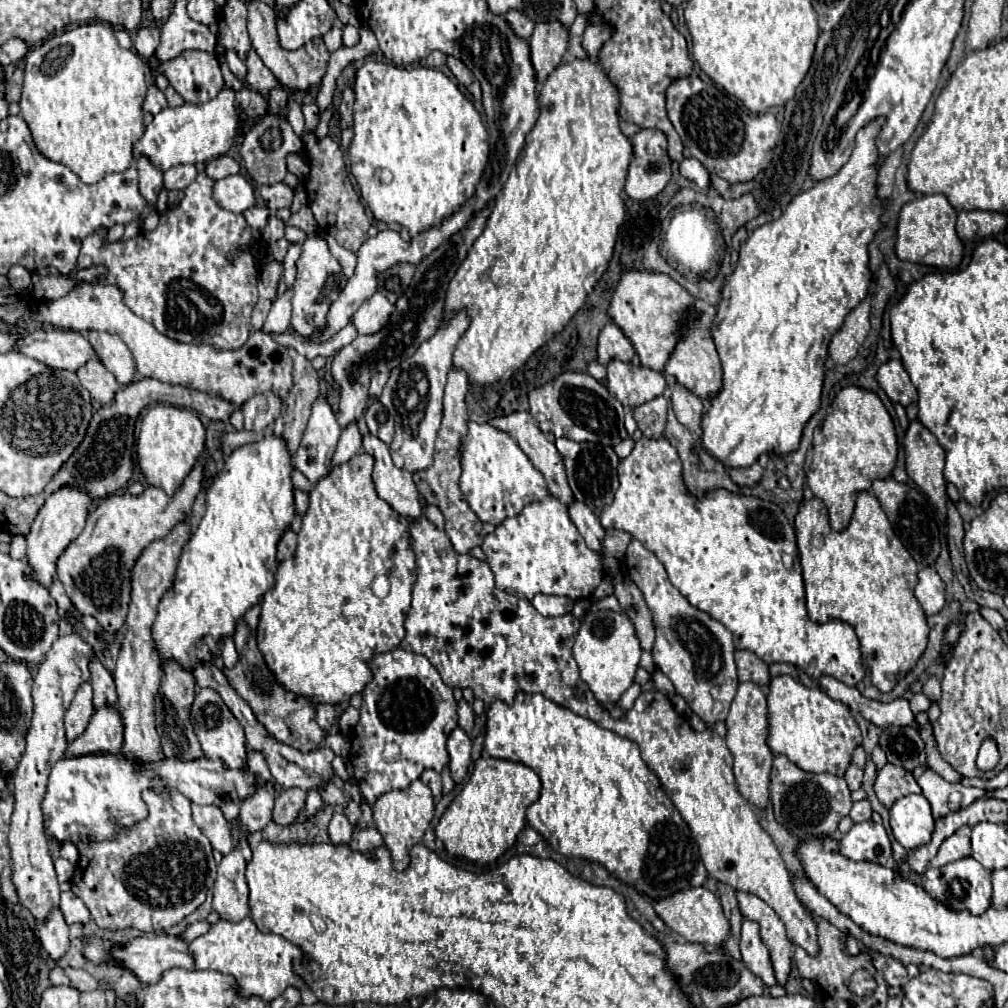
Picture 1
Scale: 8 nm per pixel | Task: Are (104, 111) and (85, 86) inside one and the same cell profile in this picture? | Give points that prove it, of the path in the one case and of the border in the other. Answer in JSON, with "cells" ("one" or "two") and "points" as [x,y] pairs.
{"cells":"one","points":[[94,101]]}

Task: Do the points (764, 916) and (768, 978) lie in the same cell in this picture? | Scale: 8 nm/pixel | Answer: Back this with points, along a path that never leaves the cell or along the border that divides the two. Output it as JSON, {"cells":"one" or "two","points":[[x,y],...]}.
{"cells":"two","points":[[744,921],[753,921],[759,924],[759,934],[763,944],[769,951],[778,983]]}

